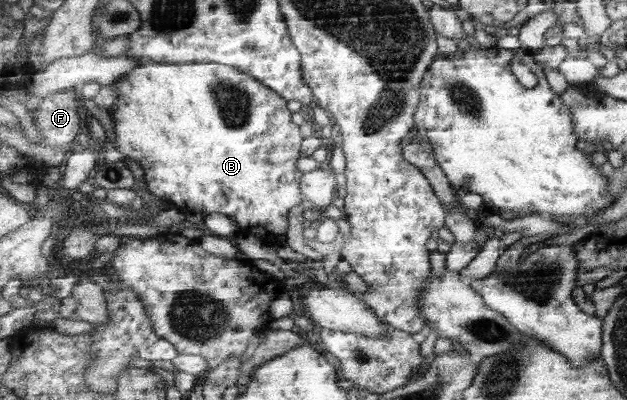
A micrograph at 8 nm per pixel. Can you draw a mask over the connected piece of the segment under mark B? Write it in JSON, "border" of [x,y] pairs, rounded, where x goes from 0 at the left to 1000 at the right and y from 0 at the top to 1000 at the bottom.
{"border":[[[231,145],[220,148],[220,165],[204,180],[182,210],[187,230],[187,253],[174,273],[180,300],[183,335],[183,370],[199,395],[219,403],[230,423],[230,463],[233,473],[255,498],[273,503],[287,528],[303,533],[357,533],[380,563],[386,578],[418,590],[431,608],[451,605],[459,578],[459,533],[474,513],[482,510],[486,483],[482,478],[482,433],[475,418],[478,400],[478,368],[485,343],[478,335],[478,318],[469,308],[467,283],[459,273],[459,250],[442,228],[411,203],[405,190],[388,180],[373,165],[352,158],[262,158]]]}

